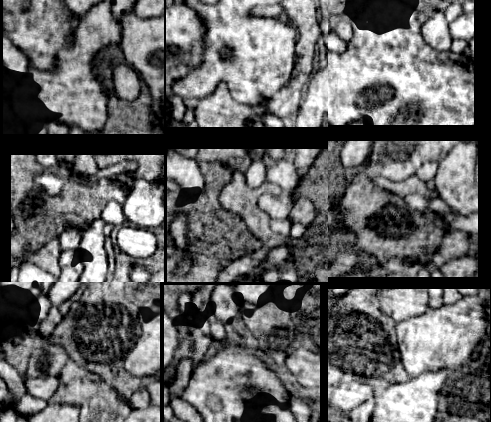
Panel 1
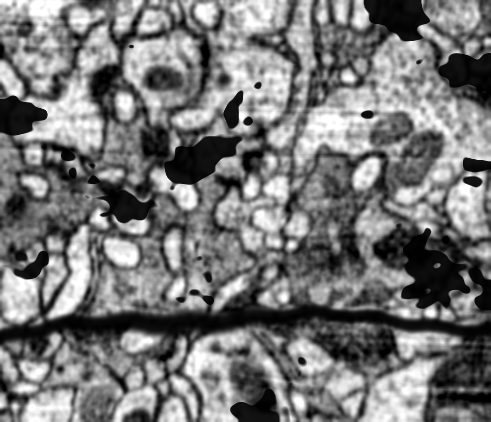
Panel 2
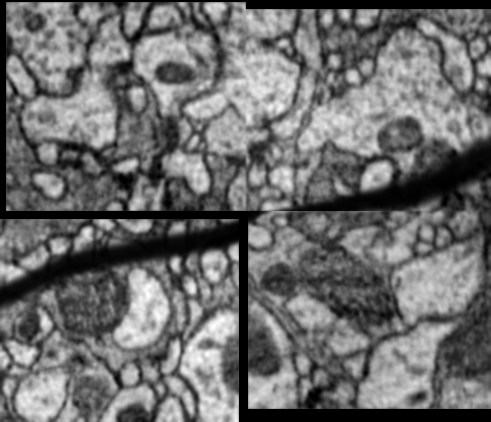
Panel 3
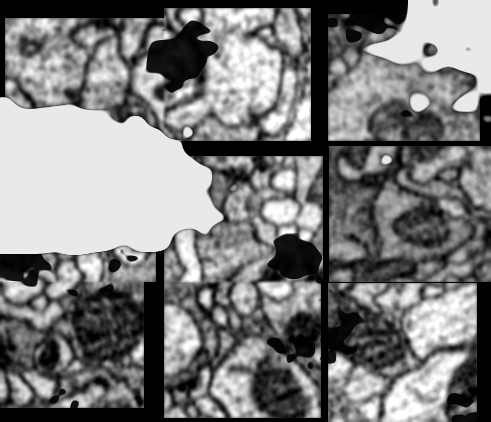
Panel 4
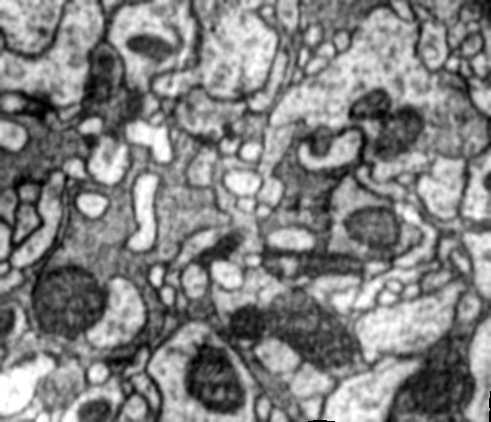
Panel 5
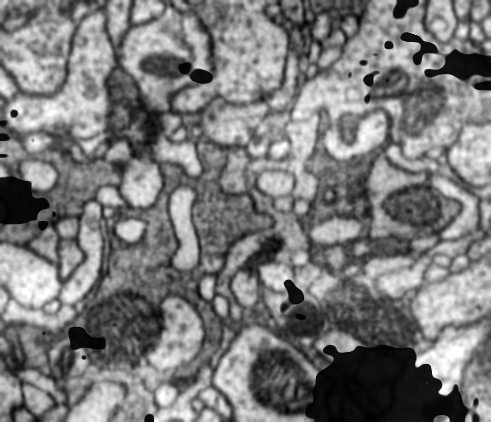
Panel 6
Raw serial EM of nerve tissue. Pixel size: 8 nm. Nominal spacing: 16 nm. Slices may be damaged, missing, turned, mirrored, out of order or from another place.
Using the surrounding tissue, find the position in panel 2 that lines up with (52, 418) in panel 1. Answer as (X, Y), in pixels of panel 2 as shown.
(45, 403)

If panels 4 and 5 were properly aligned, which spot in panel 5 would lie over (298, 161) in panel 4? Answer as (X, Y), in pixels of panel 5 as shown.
(267, 136)

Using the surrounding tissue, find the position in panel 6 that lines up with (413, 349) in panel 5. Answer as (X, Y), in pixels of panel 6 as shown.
(471, 319)

